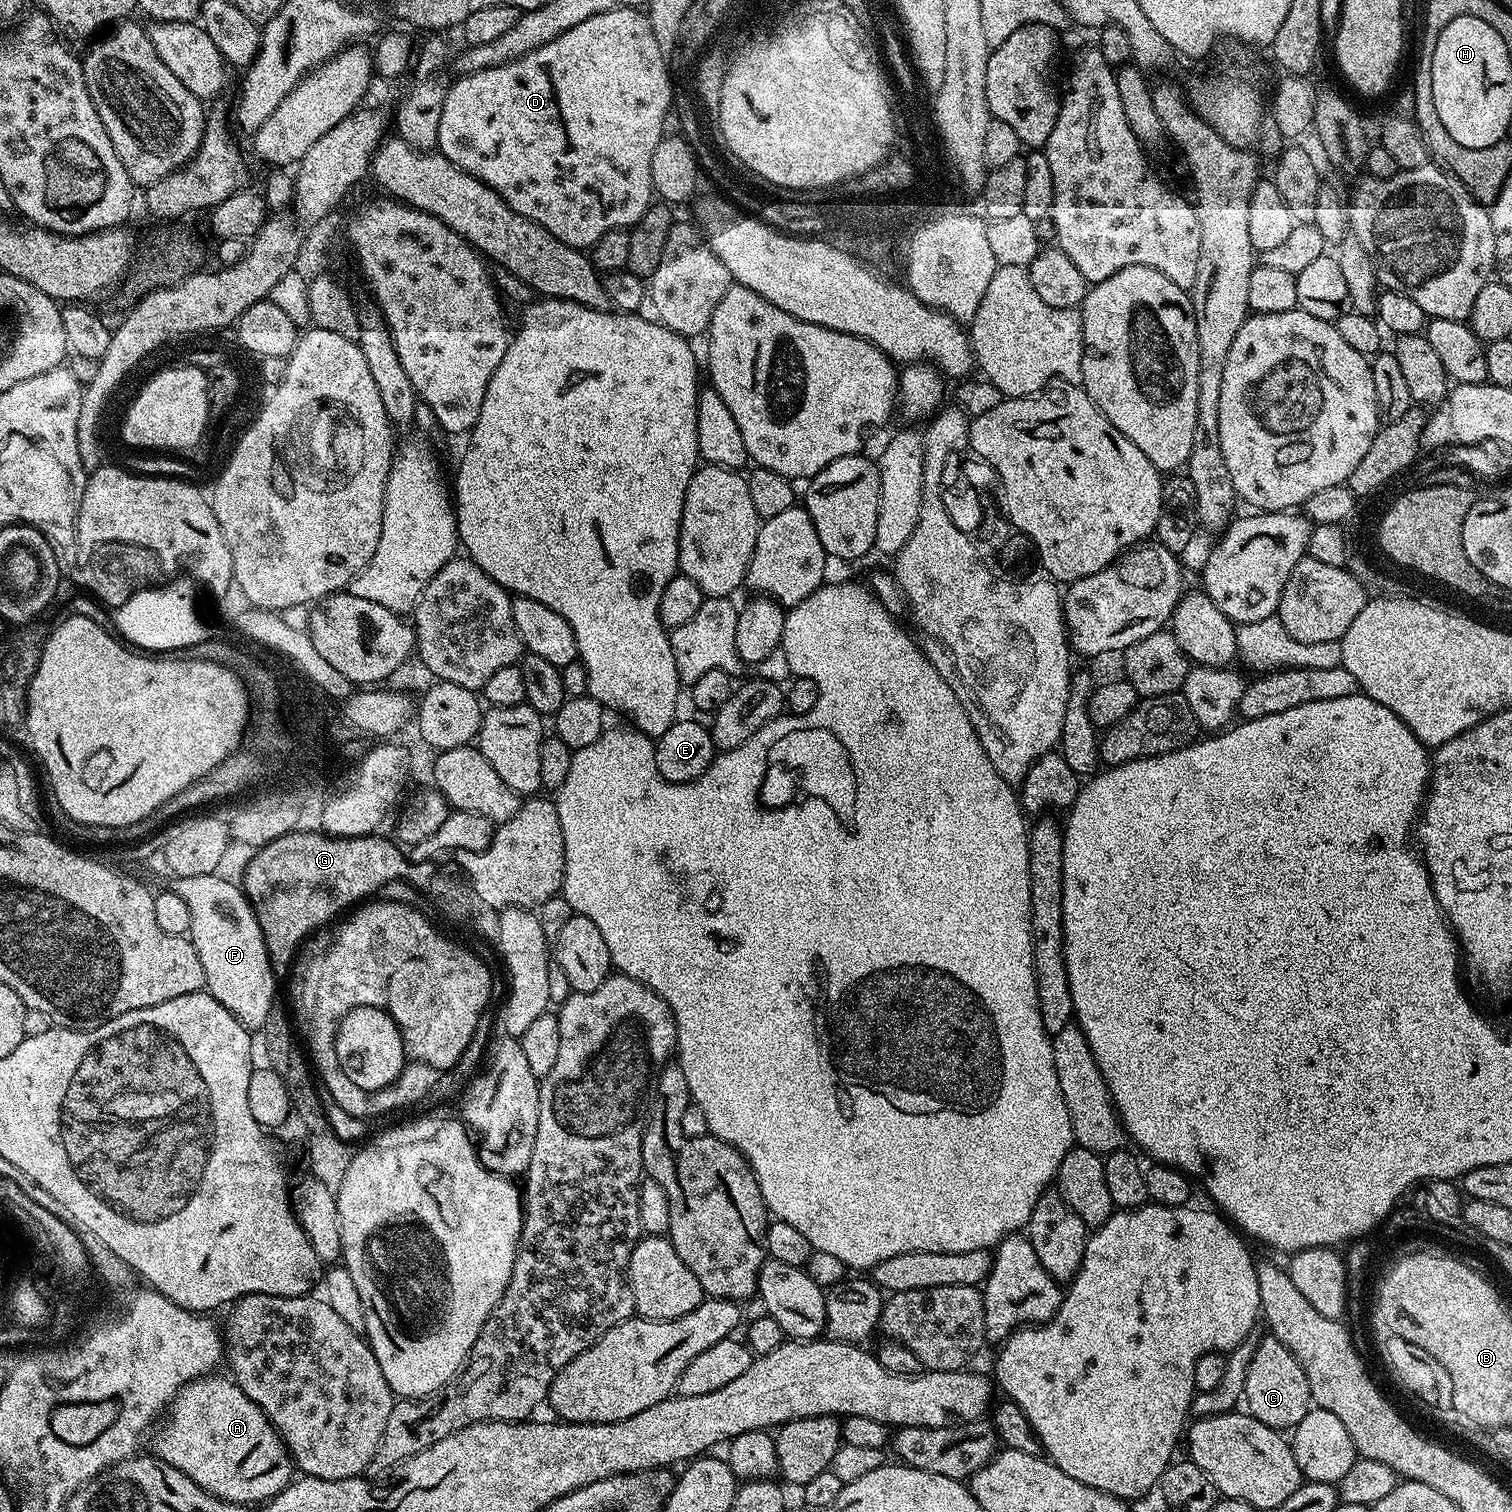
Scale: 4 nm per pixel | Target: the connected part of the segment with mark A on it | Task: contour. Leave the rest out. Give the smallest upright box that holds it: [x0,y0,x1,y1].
[156,1376,294,1506]

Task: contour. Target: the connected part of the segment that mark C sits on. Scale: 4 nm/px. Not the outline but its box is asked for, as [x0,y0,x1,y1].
[1242,1334,1313,1430]

